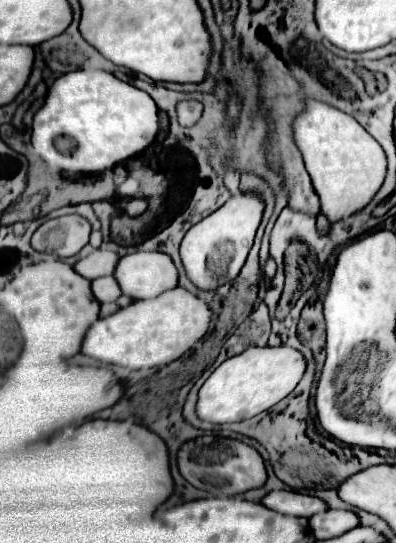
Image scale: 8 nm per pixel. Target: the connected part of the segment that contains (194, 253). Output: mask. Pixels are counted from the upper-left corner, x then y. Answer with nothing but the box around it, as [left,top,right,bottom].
[180,194,264,290]

